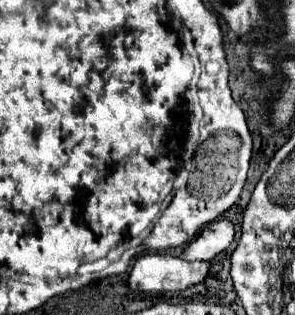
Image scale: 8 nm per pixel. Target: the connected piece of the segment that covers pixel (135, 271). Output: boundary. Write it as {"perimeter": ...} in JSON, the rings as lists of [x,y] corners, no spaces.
{"perimeter":[[[142,255],[128,275],[128,287],[142,293],[182,291],[206,279],[208,263],[190,263],[170,255]]]}

